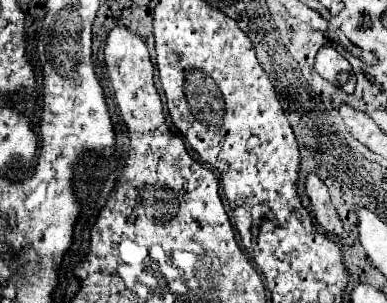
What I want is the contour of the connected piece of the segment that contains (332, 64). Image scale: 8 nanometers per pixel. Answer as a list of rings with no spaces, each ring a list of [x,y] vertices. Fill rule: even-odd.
[[[323,45],[317,51],[315,71],[323,79],[333,83],[335,87],[343,89],[345,93],[353,93],[353,89],[355,89],[355,73],[353,73],[349,61],[343,55],[339,55],[331,45]]]

